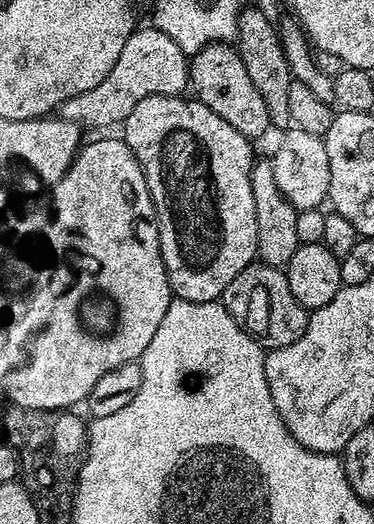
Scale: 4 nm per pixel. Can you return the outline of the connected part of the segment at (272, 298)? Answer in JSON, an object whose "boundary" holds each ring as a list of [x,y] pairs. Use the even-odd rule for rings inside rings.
{"boundary":[[[253,262],[230,286],[226,286],[222,297],[224,308],[238,322],[248,336],[253,336],[261,348],[271,350],[290,346],[290,342],[298,342],[308,325],[309,309],[300,305],[298,298],[290,291],[287,271],[275,268],[263,262]]]}

